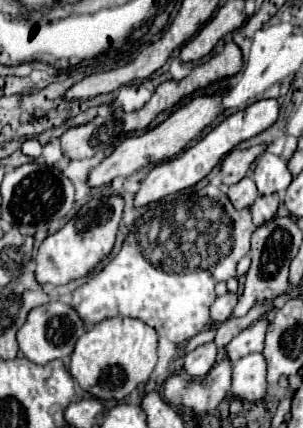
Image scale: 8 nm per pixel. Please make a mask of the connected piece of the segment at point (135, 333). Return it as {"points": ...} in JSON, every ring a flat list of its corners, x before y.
{"points":[[111,317,87,329,75,343,69,373,79,387,99,401,123,401,157,365,157,333,133,317]]}

